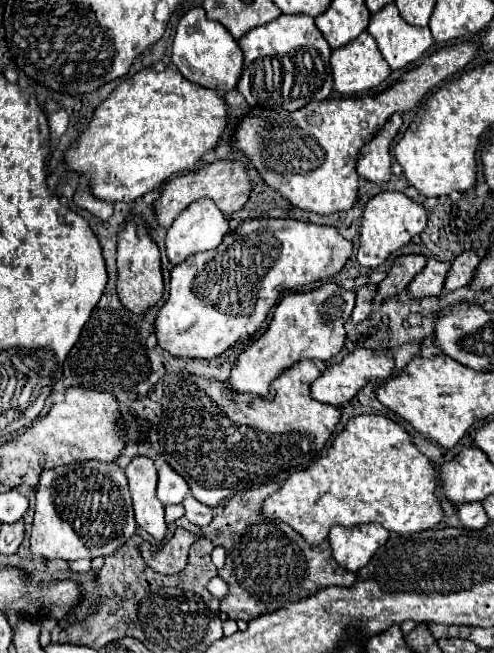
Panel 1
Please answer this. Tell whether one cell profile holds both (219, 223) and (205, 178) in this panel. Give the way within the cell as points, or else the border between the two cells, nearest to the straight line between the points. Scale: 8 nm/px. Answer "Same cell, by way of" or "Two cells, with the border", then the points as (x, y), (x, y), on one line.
Two cells, with the border (167, 229), (173, 225), (175, 218), (183, 210), (186, 210), (193, 202), (201, 198), (210, 198), (221, 209), (221, 212), (229, 216)

